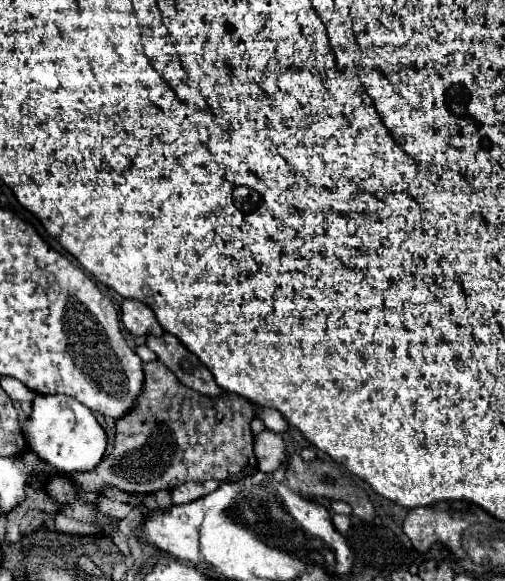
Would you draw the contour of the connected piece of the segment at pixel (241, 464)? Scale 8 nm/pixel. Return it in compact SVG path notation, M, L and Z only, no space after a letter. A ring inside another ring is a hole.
M160 360L146 362L144 370L144 390L136 408L116 422L114 452L94 472L70 474L80 490L96 492L106 486L130 494L154 494L190 480L236 482L256 472L250 430L254 406L244 396L226 392L220 398L206 398L188 386L182 394L182 382Z

